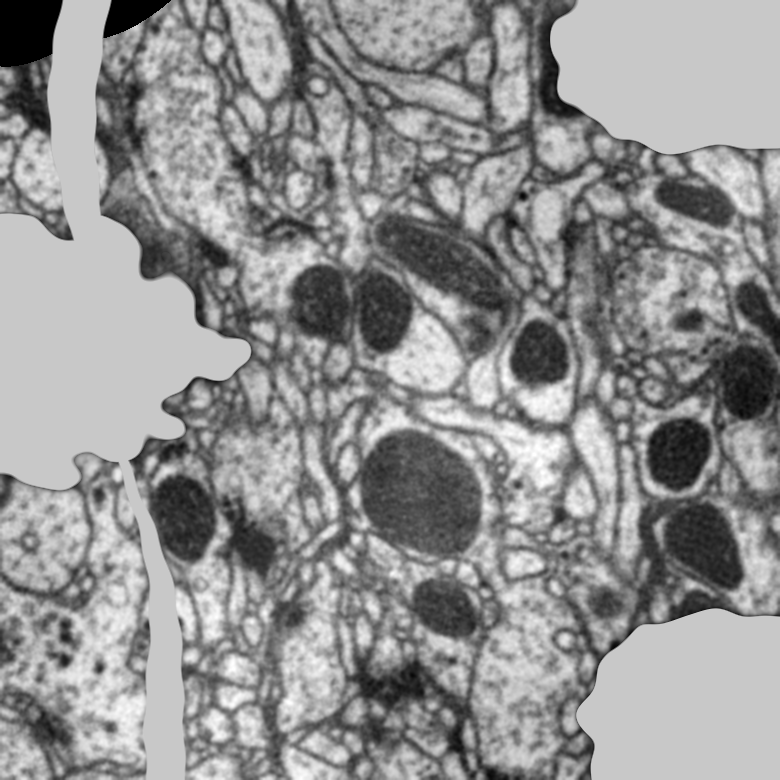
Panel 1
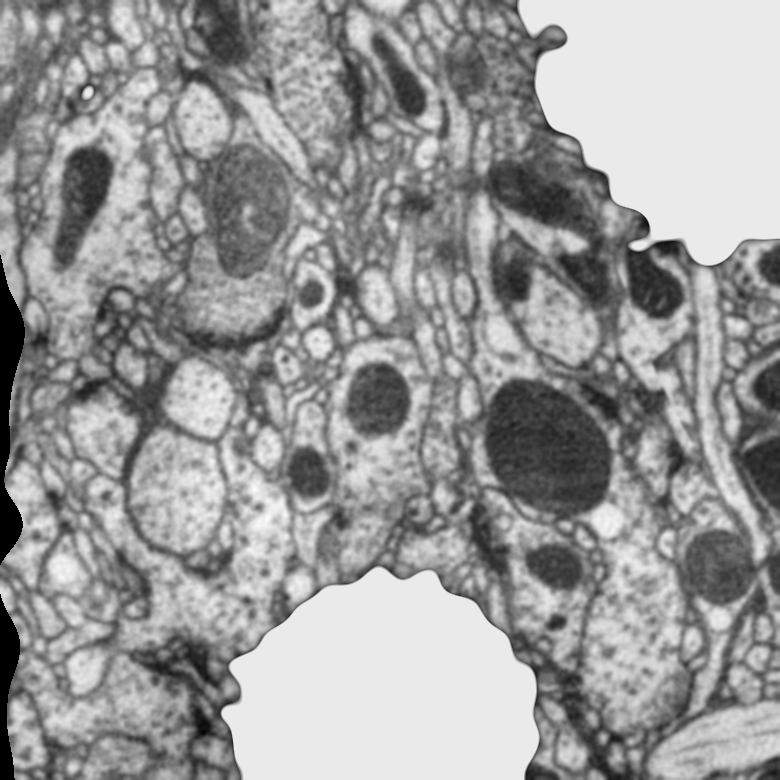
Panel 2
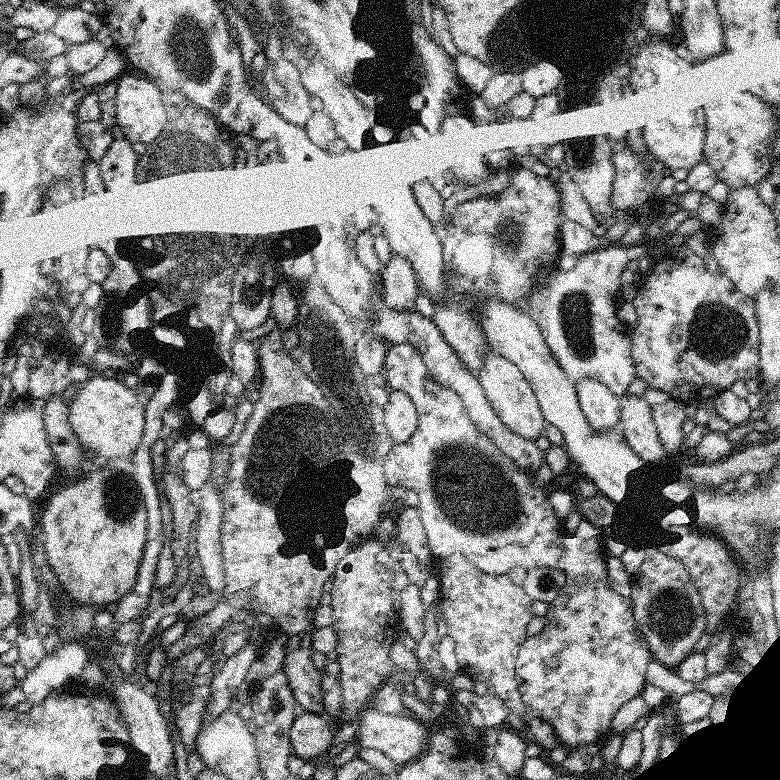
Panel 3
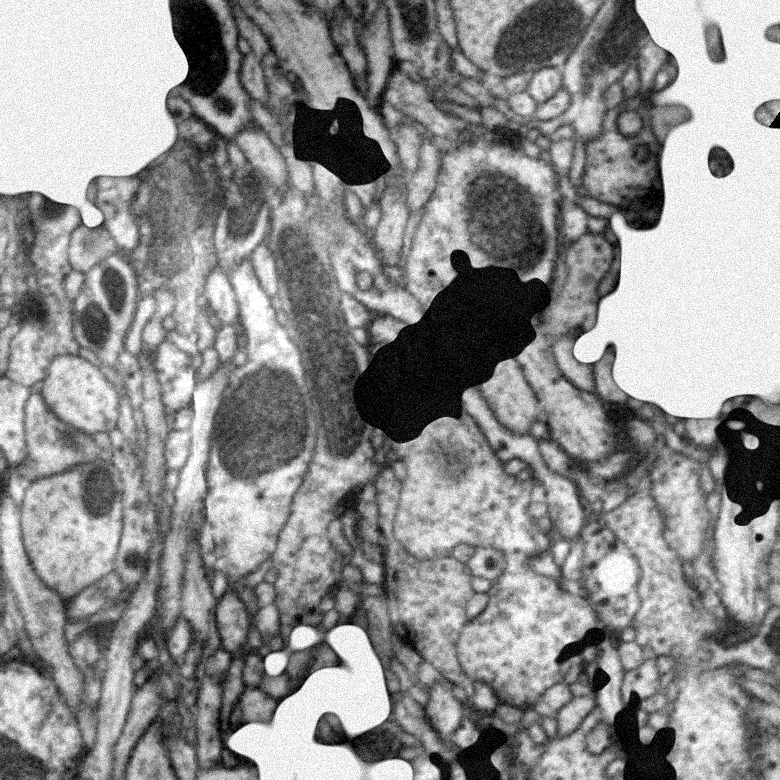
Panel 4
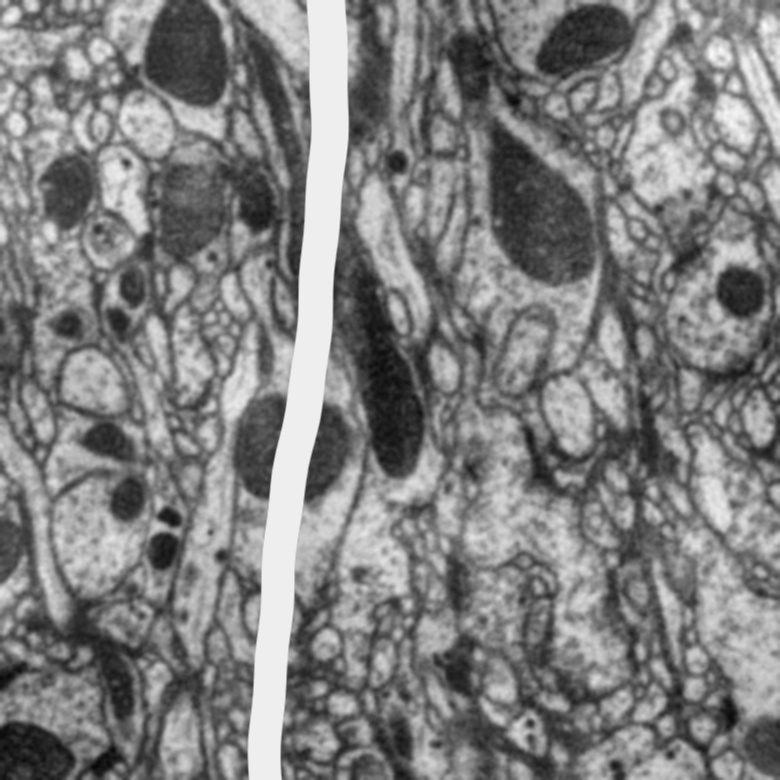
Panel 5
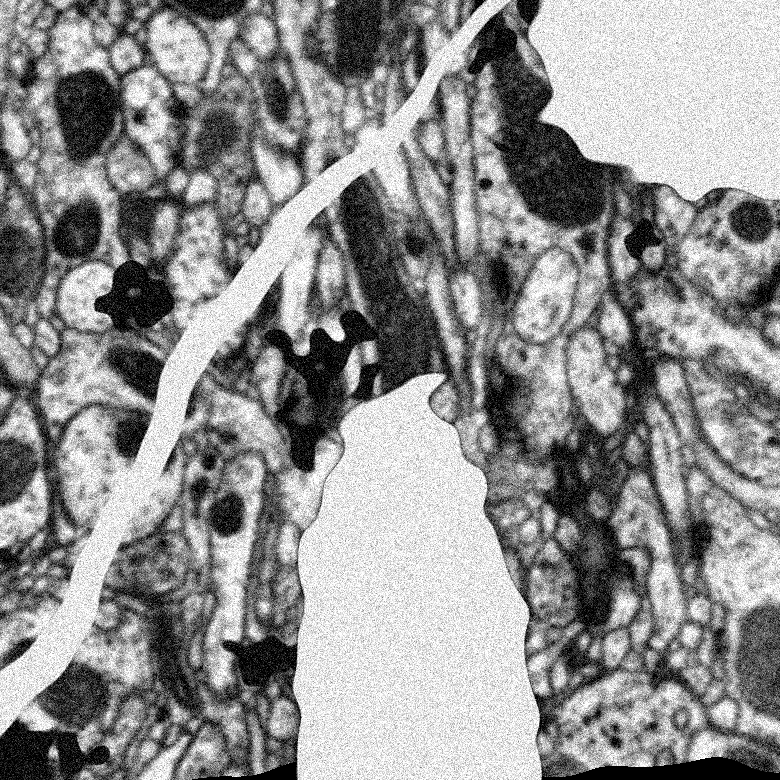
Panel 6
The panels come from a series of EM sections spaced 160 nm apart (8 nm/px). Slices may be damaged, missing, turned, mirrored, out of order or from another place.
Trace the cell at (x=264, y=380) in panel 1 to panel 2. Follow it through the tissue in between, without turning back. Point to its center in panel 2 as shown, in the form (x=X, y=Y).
(x=374, y=294)

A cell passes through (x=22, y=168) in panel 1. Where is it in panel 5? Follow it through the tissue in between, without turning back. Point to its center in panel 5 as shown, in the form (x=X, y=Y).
(x=145, y=120)

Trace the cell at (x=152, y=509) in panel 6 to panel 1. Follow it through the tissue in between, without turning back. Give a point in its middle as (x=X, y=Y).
(x=38, y=504)

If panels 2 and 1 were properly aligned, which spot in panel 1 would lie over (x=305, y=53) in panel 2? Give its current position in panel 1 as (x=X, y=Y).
(x=189, y=97)

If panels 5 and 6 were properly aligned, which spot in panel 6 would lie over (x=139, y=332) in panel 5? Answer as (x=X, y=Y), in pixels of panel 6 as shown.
(x=149, y=251)

